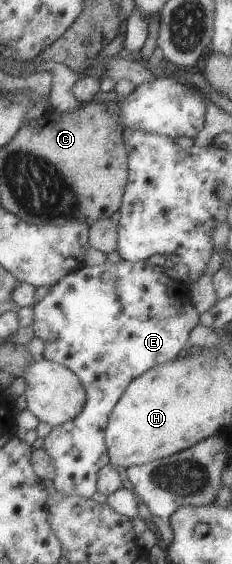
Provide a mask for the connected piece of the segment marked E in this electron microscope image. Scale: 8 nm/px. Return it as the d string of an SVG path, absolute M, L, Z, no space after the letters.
M123 260L117 264L105 261L99 266L79 266L51 286L49 292L31 308L34 318L30 328L34 337L43 342L42 357L71 370L85 394L85 403L79 414L64 424L53 426L43 438L41 449L51 460L55 490L91 499L96 492L98 471L108 464L104 429L113 406L128 383L137 376L178 358L177 354L188 342L189 333L199 324L198 314L190 302L188 283L172 280L161 272L160 267L149 265L149 262Z

